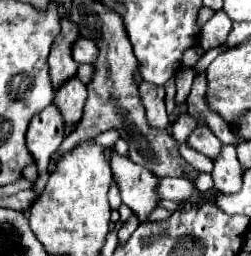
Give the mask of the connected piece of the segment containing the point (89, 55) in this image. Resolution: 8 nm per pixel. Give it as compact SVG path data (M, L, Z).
M79 37L73 43L71 51L73 51L73 59L77 63L93 63L93 59L97 59L97 45L85 37Z

